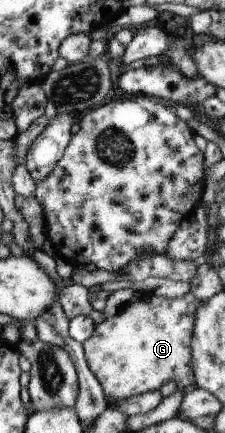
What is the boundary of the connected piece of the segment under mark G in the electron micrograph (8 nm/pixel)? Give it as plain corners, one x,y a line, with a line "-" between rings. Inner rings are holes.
192,291
182,298
164,298
156,294
147,294
136,302
128,302
118,314
96,325
92,336
81,345
86,362
92,374
99,380
107,398
126,400
130,396
160,390
160,386
170,380
176,382
178,388
185,388
194,383
192,332
201,301

